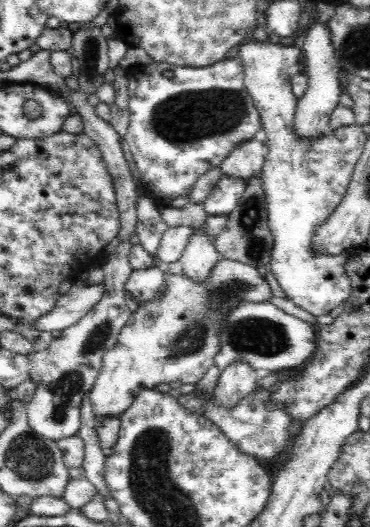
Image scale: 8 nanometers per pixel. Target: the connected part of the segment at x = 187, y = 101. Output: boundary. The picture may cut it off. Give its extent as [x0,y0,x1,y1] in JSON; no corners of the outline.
[124,55,261,206]

